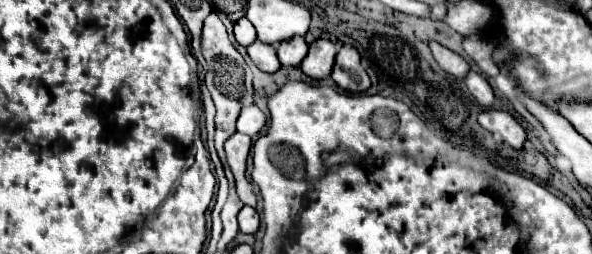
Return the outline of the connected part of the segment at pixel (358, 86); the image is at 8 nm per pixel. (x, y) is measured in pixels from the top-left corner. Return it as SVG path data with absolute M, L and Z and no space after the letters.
M343 45L335 57L331 73L333 81L351 93L363 93L369 89L369 75L361 67L361 55L353 45Z

